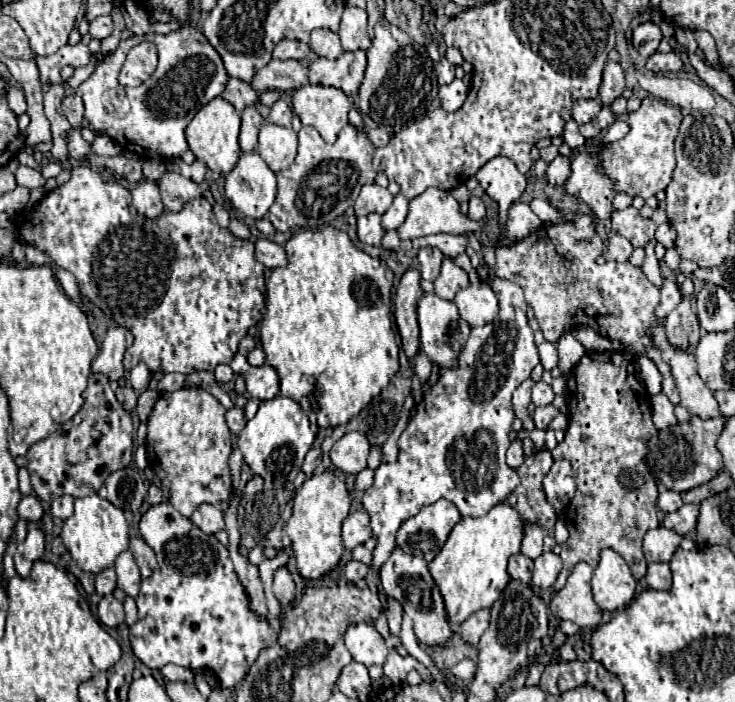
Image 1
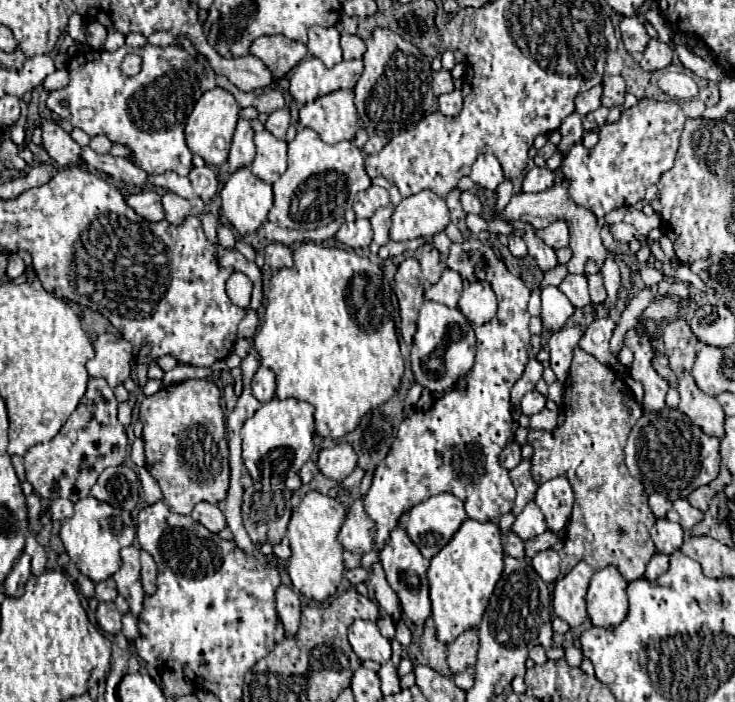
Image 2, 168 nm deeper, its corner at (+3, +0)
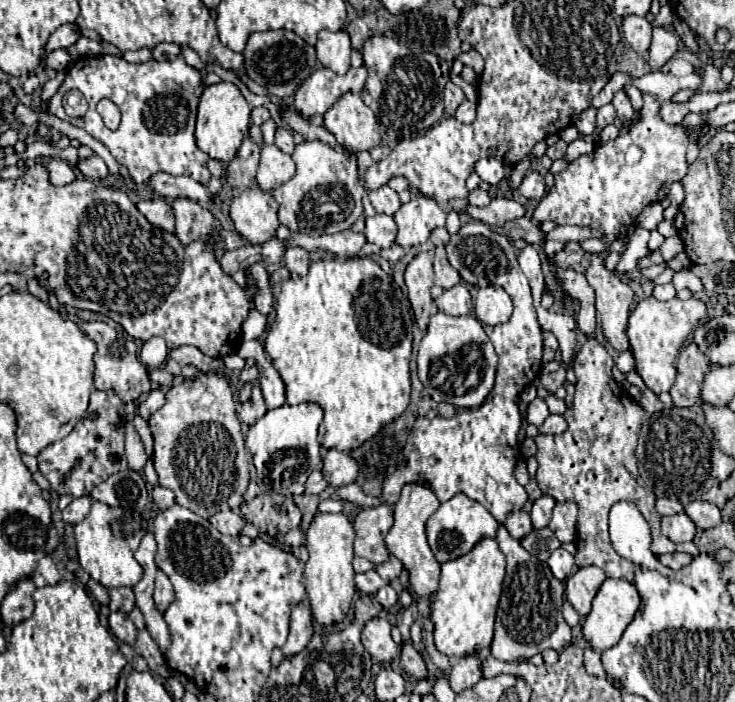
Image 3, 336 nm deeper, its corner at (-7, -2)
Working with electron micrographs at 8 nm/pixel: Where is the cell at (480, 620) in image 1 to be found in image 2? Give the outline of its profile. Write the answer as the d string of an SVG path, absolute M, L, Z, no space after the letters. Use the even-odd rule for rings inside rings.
M467 629L461 633L451 645L447 653L447 663L453 673L463 671L465 667L473 665L477 659L477 649L479 649L479 631L477 629Z

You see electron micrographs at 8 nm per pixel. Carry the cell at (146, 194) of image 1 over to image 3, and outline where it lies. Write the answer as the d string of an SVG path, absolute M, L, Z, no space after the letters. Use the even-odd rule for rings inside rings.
M151 199L151 201L139 201L137 209L147 217L147 221L163 231L173 231L175 217L171 213L171 205L163 199Z

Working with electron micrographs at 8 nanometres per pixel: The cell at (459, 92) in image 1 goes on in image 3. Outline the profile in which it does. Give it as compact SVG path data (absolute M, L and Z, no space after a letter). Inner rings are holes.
M465 99L465 101L459 105L459 109L457 109L457 113L455 113L455 119L457 119L459 123L473 123L473 121L475 121L475 113L477 113L475 103L471 103L471 101Z

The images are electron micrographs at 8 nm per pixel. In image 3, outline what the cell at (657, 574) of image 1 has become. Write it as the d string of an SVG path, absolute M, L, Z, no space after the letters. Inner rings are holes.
M669 553L669 555L663 555L663 557L659 557L659 561L663 563L663 565L667 565L667 567L671 567L671 569L681 569L681 567L685 567L685 565L689 565L691 561L693 561L693 557L689 555L689 553Z

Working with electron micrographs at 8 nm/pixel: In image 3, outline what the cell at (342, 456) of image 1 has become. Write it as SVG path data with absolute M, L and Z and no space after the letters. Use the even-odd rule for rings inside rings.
M329 449L327 455L323 457L323 477L333 487L353 483L357 479L357 473L359 473L359 467L349 453Z

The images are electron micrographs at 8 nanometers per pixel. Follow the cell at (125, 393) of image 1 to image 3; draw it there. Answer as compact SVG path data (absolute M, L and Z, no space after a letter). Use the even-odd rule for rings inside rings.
M127 423L127 425L125 425L125 455L127 455L129 469L143 471L143 467L145 467L145 463L147 463L147 455L145 455L143 441L139 439L133 423Z

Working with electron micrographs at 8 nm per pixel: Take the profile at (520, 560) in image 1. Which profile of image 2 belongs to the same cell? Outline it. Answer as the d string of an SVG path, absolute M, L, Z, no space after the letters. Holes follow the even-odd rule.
M505 533L505 543L503 543L503 551L515 559L525 559L525 547L523 541L515 535L515 533Z

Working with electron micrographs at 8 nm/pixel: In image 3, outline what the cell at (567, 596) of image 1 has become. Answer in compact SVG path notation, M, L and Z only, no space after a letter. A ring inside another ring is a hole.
M581 567L577 569L577 573L567 577L567 601L577 609L581 617L585 617L591 611L591 601L605 579L607 577L603 577L603 569L599 567Z

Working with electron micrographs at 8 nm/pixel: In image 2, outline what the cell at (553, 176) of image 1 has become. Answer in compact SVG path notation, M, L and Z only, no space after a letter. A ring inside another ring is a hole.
M533 167L523 179L523 193L539 193L555 183L555 171L547 167Z

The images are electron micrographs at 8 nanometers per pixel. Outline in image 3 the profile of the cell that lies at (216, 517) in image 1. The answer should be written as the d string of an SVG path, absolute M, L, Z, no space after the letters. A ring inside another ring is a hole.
M219 511L219 513L215 513L209 521L211 521L211 525L215 525L223 535L231 535L231 537L241 535L241 529L245 527L245 519L243 519L239 513L233 513L233 511Z

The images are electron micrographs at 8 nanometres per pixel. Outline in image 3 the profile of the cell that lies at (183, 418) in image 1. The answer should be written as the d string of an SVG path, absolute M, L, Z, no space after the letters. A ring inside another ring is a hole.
M209 371L197 373L193 379L177 381L167 391L167 403L149 417L149 429L153 433L151 461L159 475L159 485L171 489L179 505L209 519L217 511L237 509L243 503L243 493L249 485L249 465L245 457L241 421L237 419L233 393L223 377Z

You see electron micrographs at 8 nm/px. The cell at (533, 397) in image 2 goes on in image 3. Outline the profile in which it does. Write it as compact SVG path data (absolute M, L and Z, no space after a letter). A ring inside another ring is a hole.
M533 399L527 407L527 423L533 423L535 427L543 425L543 421L549 417L549 409L543 399Z

